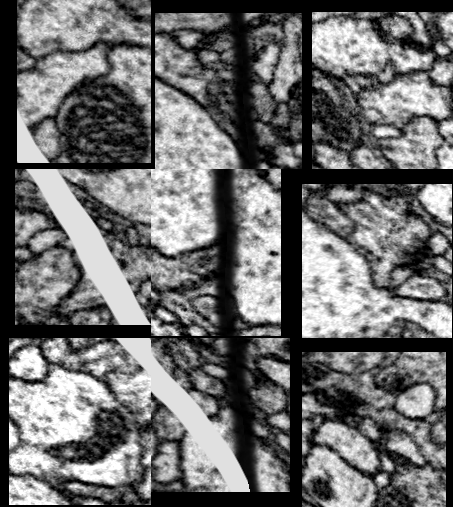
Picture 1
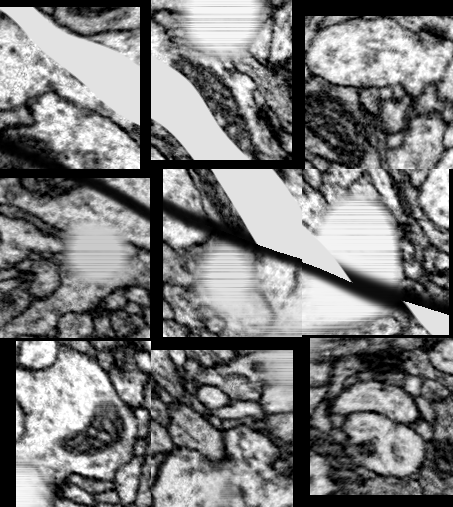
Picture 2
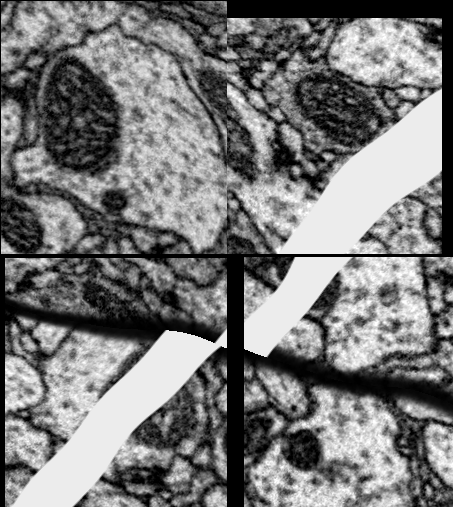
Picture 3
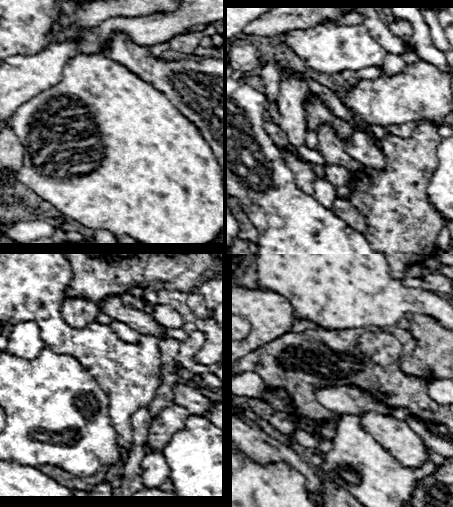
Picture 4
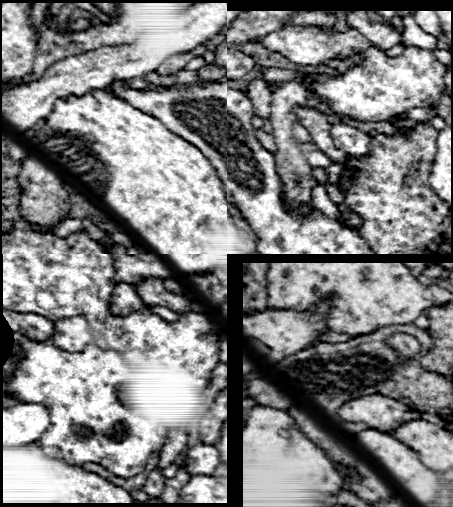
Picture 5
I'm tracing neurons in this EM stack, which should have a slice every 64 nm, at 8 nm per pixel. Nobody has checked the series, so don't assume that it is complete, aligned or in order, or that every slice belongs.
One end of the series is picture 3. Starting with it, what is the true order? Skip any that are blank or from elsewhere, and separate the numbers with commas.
3, 2, 1, 4, 5

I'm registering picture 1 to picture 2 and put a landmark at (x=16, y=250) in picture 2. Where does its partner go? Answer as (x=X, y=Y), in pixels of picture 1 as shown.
(x=33, y=238)

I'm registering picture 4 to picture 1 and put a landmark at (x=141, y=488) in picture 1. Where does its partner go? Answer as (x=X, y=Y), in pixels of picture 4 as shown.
(x=112, y=473)

